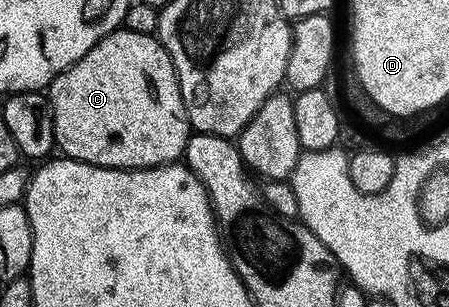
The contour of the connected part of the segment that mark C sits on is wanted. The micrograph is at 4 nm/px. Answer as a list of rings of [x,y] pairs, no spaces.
[[[118,28],[47,87],[56,149],[66,158],[112,170],[168,166],[184,155],[191,127],[177,73],[156,37]]]

